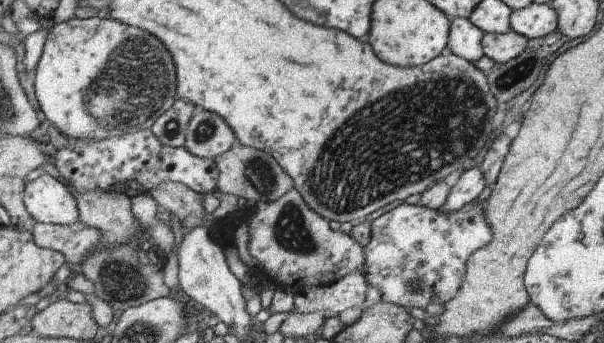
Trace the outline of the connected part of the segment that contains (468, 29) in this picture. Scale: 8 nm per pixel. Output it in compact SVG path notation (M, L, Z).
M470 18L452 19L448 49L466 58L469 62L479 62L483 56L483 30L475 26Z

